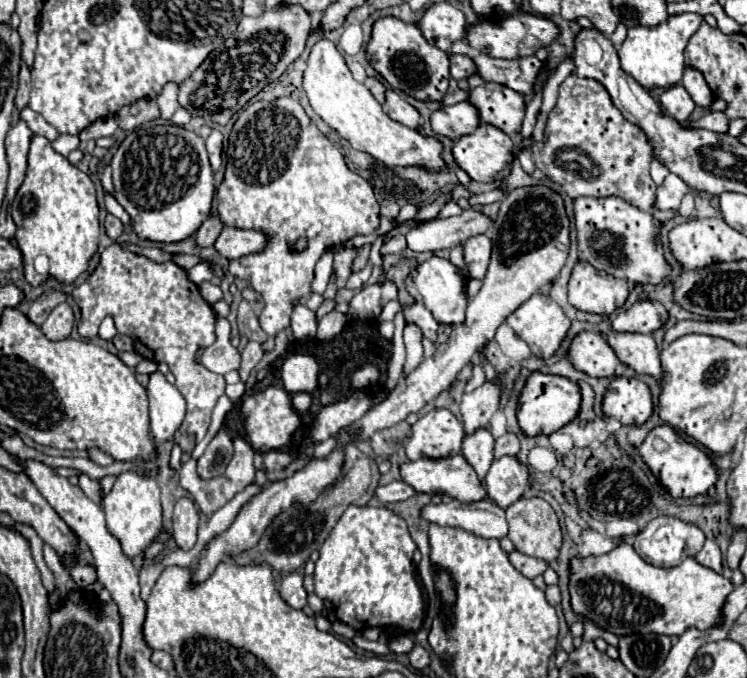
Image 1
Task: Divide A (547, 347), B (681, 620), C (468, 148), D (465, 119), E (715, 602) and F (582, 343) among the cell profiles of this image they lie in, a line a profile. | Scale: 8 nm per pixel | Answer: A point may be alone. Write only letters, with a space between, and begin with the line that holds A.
A
B E
C
D
F

